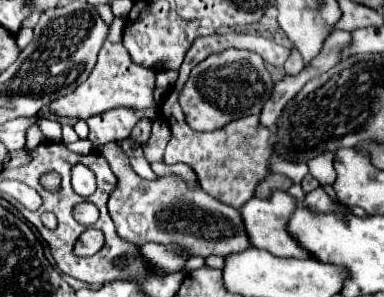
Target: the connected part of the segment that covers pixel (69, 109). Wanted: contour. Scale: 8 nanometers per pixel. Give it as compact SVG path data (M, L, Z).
M105 42L91 76L83 82L83 90L79 90L77 96L67 96L65 104L53 104L51 110L57 116L69 116L69 118L91 118L113 108L143 110L155 106L153 88L155 88L155 72L133 64L121 42L119 44Z

